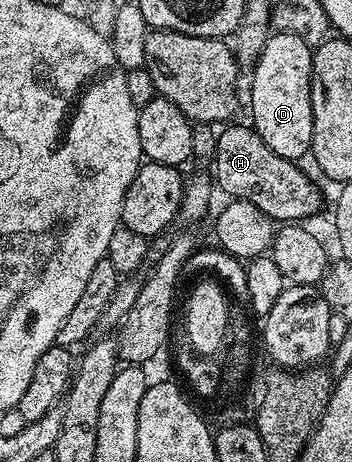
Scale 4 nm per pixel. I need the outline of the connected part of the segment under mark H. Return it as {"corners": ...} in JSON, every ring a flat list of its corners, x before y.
{"corners":[[228,123,215,140,213,180,218,191,220,188,227,198,253,202,257,210,276,222,303,222,306,216,317,215,323,204,318,186,299,169,298,163,273,154,254,128,239,123]]}

